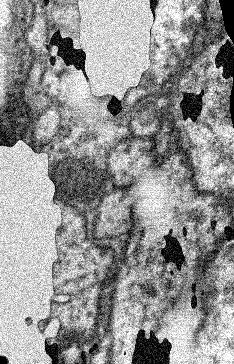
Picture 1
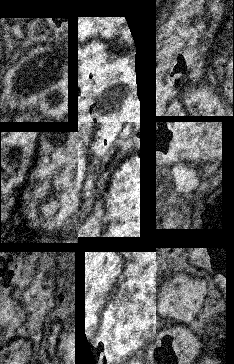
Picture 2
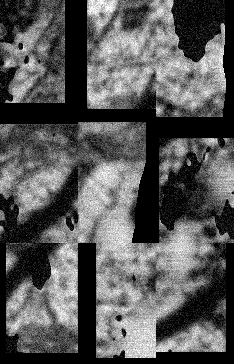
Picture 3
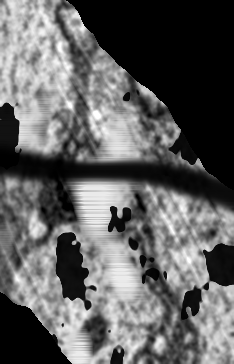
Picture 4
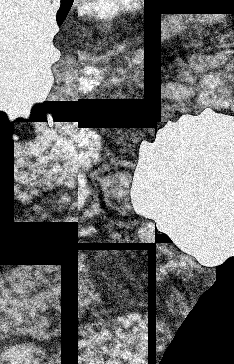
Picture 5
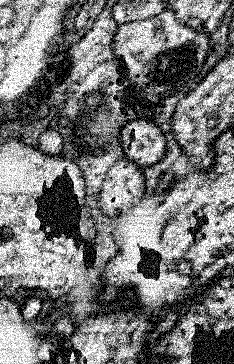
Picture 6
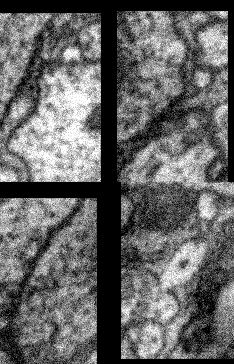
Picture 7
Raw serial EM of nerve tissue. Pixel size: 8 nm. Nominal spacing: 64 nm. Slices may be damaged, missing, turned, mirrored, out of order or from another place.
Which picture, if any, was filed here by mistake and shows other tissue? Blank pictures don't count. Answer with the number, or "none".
none

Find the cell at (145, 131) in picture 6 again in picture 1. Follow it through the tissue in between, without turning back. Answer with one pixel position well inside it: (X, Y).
(128, 161)

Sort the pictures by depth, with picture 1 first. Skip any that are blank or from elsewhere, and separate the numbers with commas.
1, 4, 7, 5, 2, 3, 6

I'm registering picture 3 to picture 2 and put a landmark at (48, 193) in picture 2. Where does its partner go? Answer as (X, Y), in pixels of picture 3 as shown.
(99, 86)

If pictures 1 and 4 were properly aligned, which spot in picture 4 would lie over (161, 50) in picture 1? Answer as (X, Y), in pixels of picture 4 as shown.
(58, 93)

